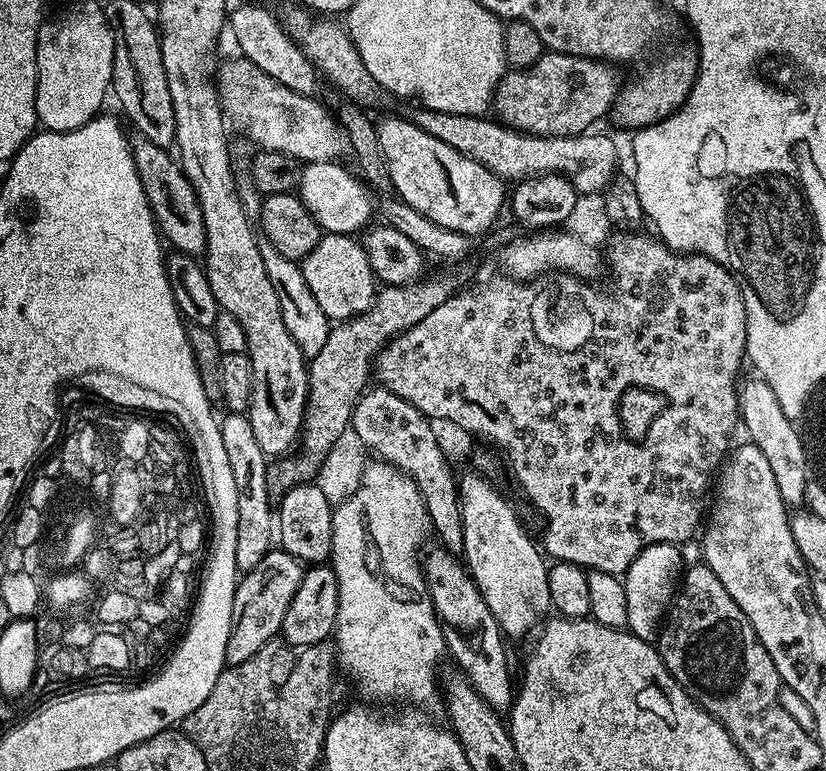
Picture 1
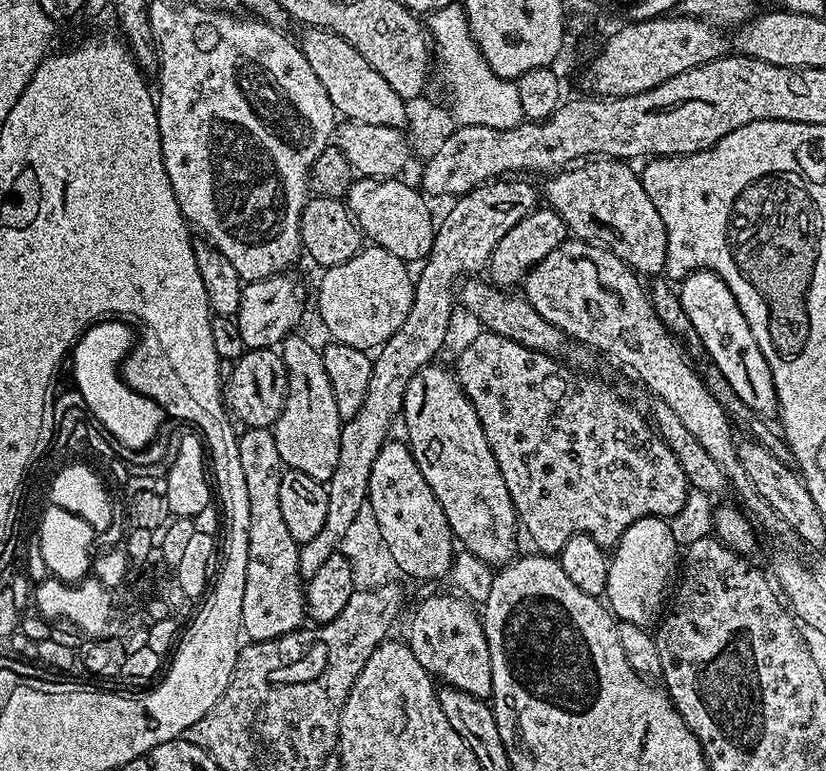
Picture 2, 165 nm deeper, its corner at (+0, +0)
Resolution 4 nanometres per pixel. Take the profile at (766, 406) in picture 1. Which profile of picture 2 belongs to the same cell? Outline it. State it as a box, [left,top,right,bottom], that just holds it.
[678,270,778,417]

